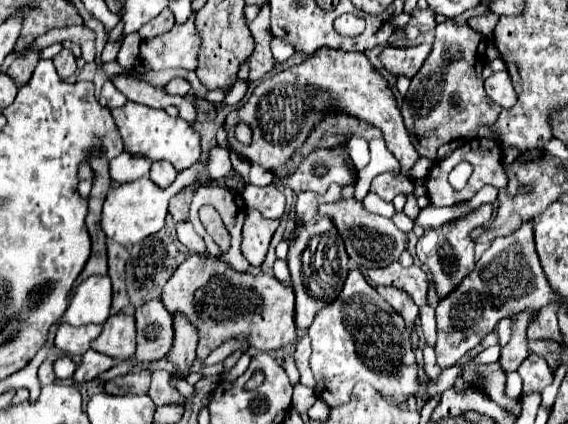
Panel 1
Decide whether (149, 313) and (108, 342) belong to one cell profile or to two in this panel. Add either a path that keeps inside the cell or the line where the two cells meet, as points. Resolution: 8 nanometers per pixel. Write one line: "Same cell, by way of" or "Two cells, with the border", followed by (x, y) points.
Two cells, with the border (118, 362), (131, 358), (131, 355), (134, 355), (134, 352), (137, 348), (137, 330), (135, 323), (135, 315), (133, 313)

